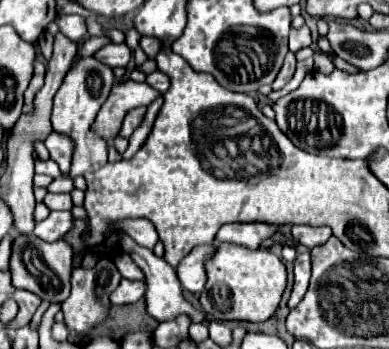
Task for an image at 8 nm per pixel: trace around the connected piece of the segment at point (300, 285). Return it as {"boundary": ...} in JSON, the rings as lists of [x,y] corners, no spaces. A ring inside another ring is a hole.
{"boundary":[[[302,252],[294,260],[294,286],[288,300],[288,308],[294,308],[304,298],[308,282],[310,282],[310,254]]]}

